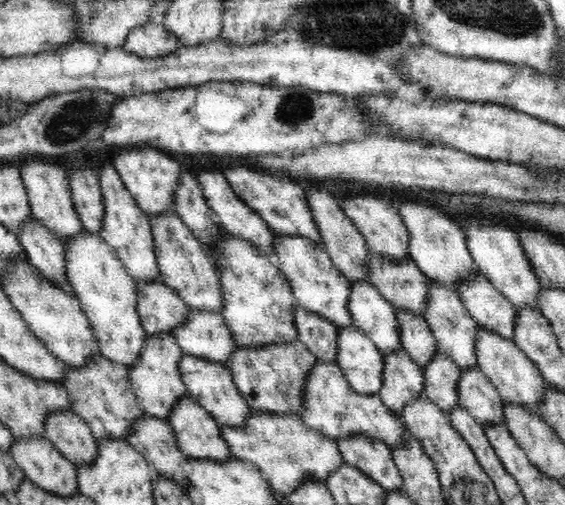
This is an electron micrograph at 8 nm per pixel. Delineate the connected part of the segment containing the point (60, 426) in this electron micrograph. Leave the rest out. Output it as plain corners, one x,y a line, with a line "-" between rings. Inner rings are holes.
72,410
53,411
45,419
45,435
54,447
76,467
93,464
98,446
87,422

